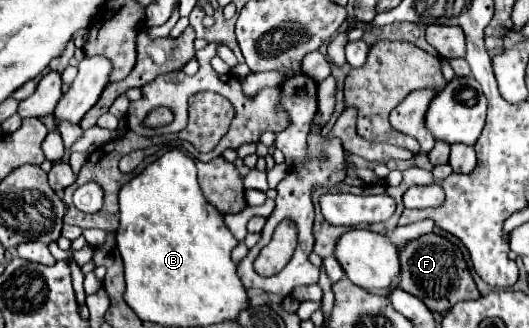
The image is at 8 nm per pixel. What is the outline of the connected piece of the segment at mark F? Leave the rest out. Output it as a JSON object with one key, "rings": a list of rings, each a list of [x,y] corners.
{"rings":[[[424,234],[416,240],[406,242],[398,248],[400,256],[400,282],[398,286],[416,298],[420,298],[432,312],[446,312],[460,300],[478,300],[480,292],[474,284],[474,278],[468,270],[468,264],[462,256],[462,250],[440,234]]]}

